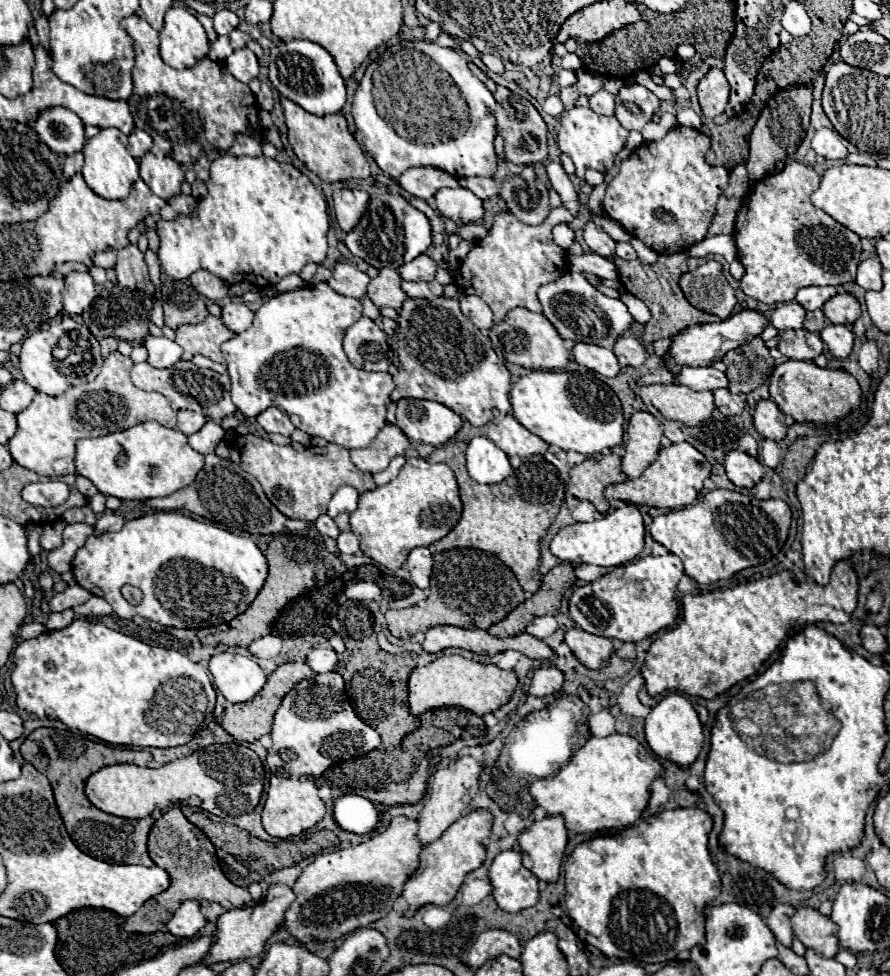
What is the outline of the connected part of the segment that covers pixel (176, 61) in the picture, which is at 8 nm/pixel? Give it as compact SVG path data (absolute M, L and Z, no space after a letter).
M172 6L166 12L164 28L160 30L160 56L168 66L178 68L178 70L190 68L190 66L194 66L198 60L202 60L206 56L208 46L210 46L208 36L204 32L202 24L198 22L198 18L192 12L188 12L184 6Z

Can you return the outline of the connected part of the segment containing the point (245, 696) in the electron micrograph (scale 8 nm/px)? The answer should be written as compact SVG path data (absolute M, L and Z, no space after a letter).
M216 654L210 658L208 670L214 678L216 688L224 694L228 702L252 700L266 684L266 674L248 656L240 654Z

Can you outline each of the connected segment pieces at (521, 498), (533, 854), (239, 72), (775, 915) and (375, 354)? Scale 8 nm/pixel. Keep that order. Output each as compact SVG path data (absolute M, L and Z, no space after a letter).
M448 440L428 456L428 462L444 462L454 470L460 486L460 498L464 504L460 522L446 534L446 540L442 538L434 542L430 546L430 552L436 554L452 548L474 548L492 552L516 574L520 586L530 596L538 590L542 582L542 574L538 572L540 540L542 536L546 536L550 524L554 522L559 512L564 500L565 484L558 478L558 470L550 462L542 462L542 464L524 462L506 480L492 486L482 486L468 476L464 466L466 464L464 452L466 452L466 442Z
M560 814L536 820L520 836L522 864L544 882L556 882L560 874L560 864L568 844L568 830Z
M240 48L236 50L228 60L226 60L226 68L230 70L230 74L240 80L240 82L250 82L252 78L258 76L258 58L250 48Z
M776 904L768 916L768 926L770 930L774 932L776 940L786 944L788 948L792 946L792 938L794 938L794 932L792 932L792 926L790 926L790 918L792 914L796 912L796 908L792 904Z
M366 316L356 320L344 336L344 352L348 360L366 372L388 370L386 334Z

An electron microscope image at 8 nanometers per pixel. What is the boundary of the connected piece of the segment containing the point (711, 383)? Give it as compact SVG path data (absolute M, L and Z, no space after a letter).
M682 366L678 374L674 374L674 382L688 386L692 390L714 390L728 386L728 378L724 372L714 370L710 366Z

